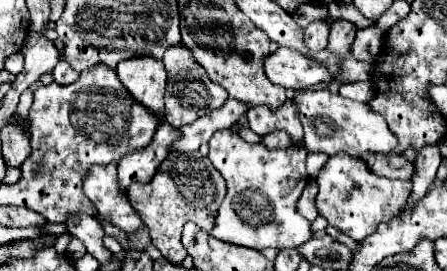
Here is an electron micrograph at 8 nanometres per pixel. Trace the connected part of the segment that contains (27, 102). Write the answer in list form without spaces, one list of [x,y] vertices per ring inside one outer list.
[[[27,89],[23,95],[21,95],[21,101],[19,101],[19,107],[17,107],[17,115],[21,119],[27,119],[27,113],[31,109],[31,103],[33,103],[33,91]]]

